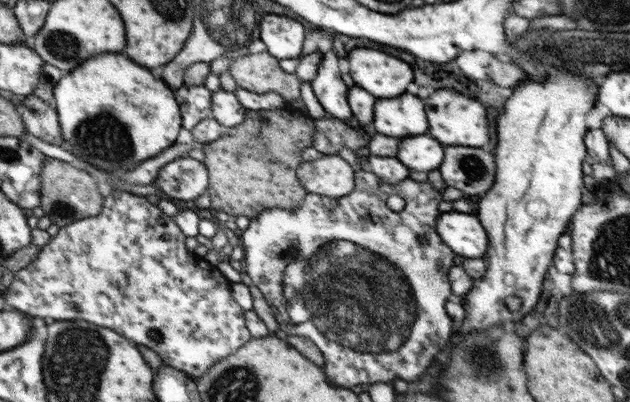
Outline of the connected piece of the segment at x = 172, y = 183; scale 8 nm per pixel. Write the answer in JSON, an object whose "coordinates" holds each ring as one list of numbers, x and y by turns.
{"coordinates":[[184,156,165,164,155,181,169,198,195,200,208,188,208,172,202,162]]}

